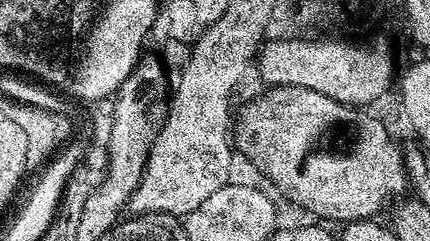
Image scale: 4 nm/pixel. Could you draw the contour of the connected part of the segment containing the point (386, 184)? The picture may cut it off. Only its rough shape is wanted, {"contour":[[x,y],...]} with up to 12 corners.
{"contour":[[304,86],[237,109],[232,144],[322,222],[408,192],[403,145]]}

